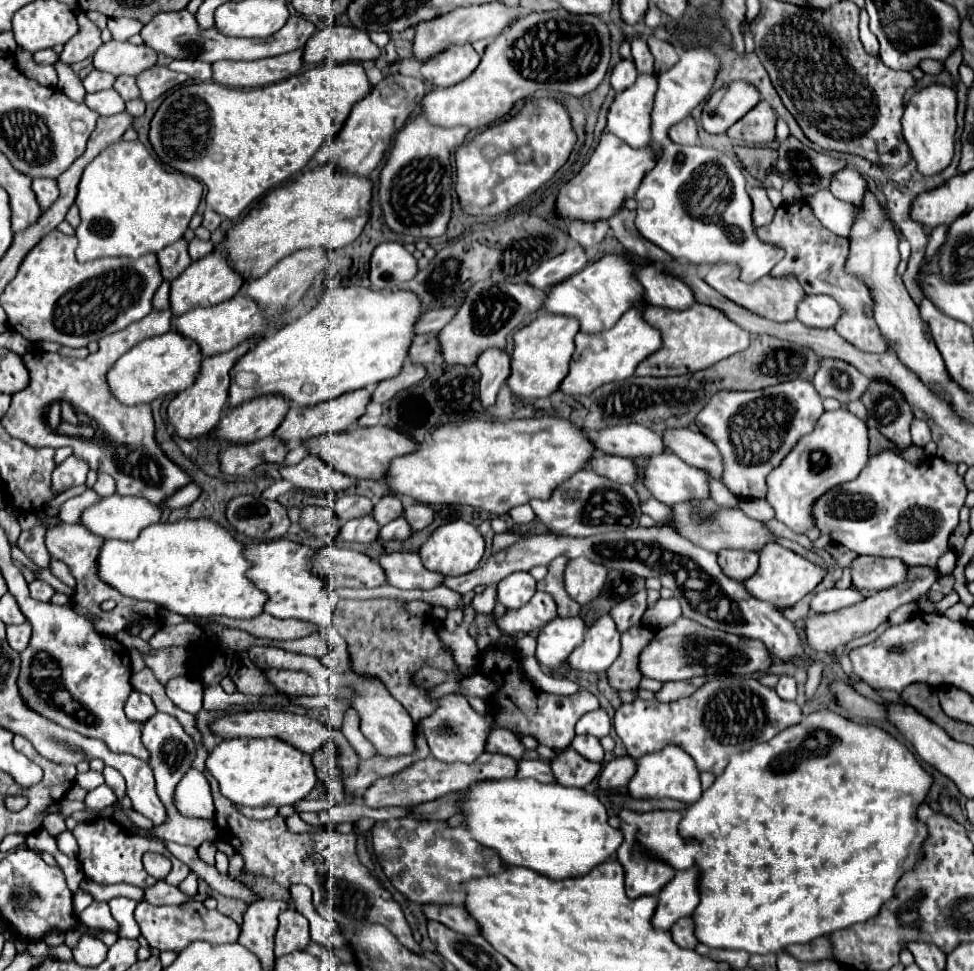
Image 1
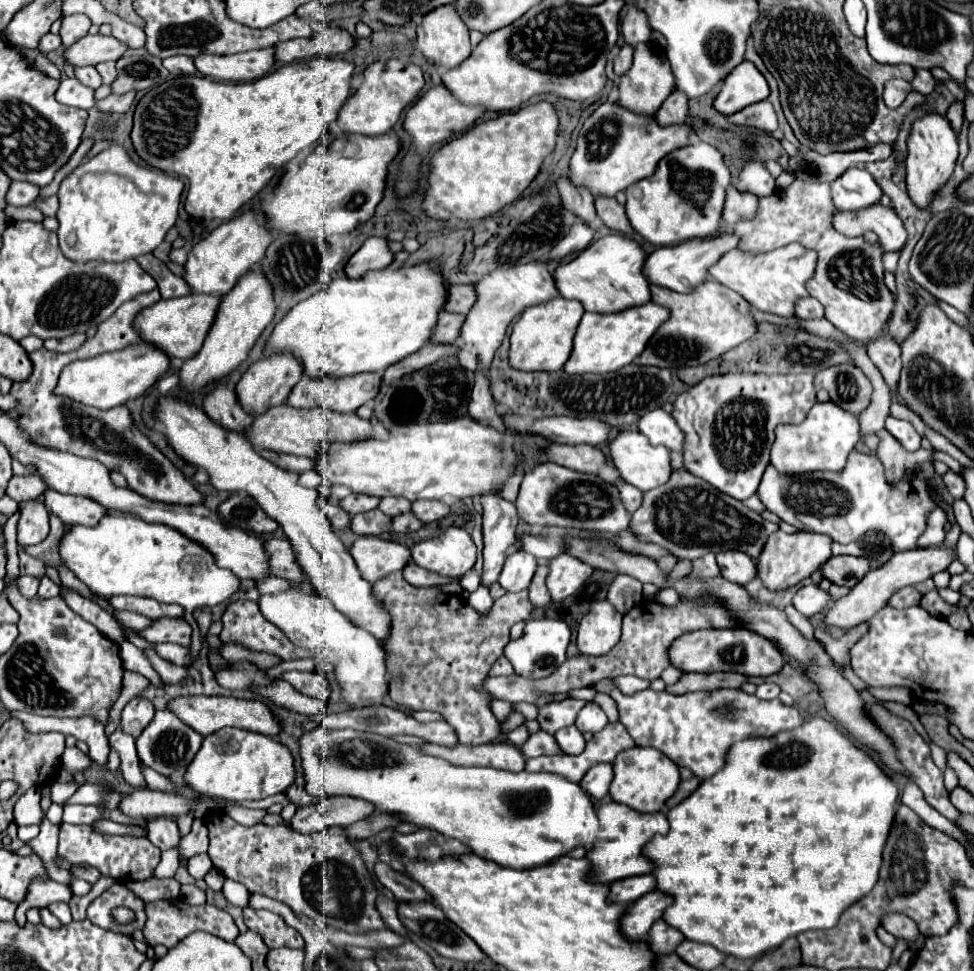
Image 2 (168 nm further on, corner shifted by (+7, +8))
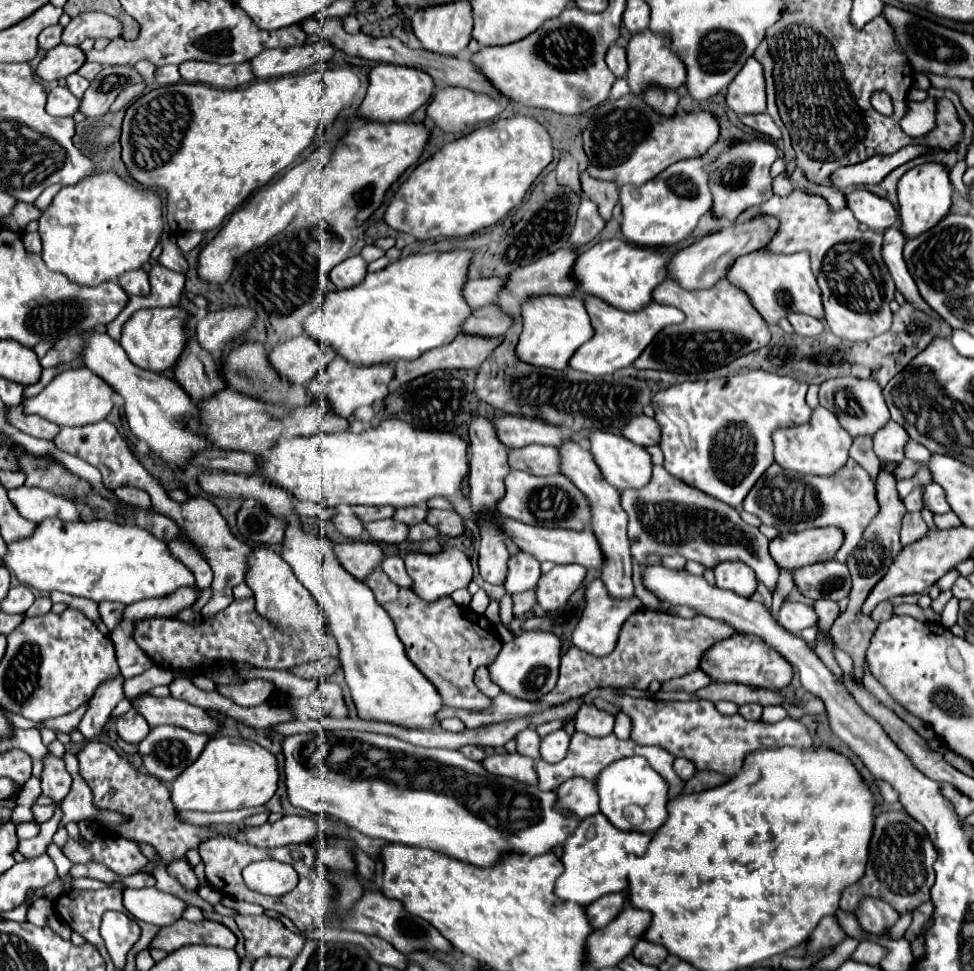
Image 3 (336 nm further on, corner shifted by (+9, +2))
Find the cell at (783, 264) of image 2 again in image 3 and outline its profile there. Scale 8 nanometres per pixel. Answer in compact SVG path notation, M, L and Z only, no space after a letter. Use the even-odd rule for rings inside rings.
M768 251L742 255L726 273L726 279L750 297L754 309L768 325L778 325L778 321L786 317L788 311L816 315L818 319L824 317L820 287L810 269L810 255L804 251L792 255L768 255Z

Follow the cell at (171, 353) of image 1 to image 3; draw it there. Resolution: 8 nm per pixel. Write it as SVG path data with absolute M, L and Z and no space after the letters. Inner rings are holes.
M80 367L80 369L70 369L70 371L56 375L52 379L52 383L48 383L40 395L36 395L32 399L24 399L22 405L24 405L26 413L36 413L56 425L80 427L80 425L98 423L98 421L106 419L114 407L112 395L114 395L114 389L104 379L100 379L88 367Z

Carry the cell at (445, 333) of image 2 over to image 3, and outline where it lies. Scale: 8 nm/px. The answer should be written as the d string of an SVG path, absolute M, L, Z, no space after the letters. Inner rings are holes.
M490 305L490 307L476 309L462 323L462 333L498 337L498 335L504 335L510 325L512 325L512 319L504 319L504 315L500 315L500 311L496 311L496 305Z

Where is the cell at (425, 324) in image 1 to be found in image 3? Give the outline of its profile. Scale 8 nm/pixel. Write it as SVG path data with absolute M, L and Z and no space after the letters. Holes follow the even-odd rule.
M476 279L476 281L466 281L464 285L464 299L470 309L478 307L488 307L496 301L498 289L502 287L502 279Z

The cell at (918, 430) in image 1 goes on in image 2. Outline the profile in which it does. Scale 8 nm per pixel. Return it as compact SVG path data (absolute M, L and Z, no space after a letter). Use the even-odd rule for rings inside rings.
M888 417L886 419L886 431L890 431L890 435L896 437L906 451L918 451L920 449L922 437L916 433L912 423L896 419L896 417Z

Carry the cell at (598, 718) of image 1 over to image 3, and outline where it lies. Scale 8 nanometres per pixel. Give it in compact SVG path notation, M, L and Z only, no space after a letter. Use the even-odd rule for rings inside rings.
M582 705L576 713L576 731L586 733L590 737L606 737L612 733L614 715L608 715L594 705Z

